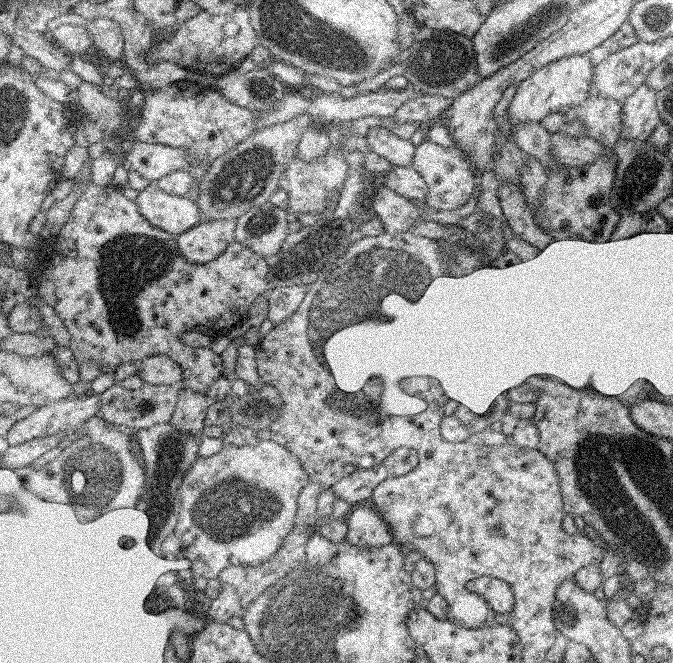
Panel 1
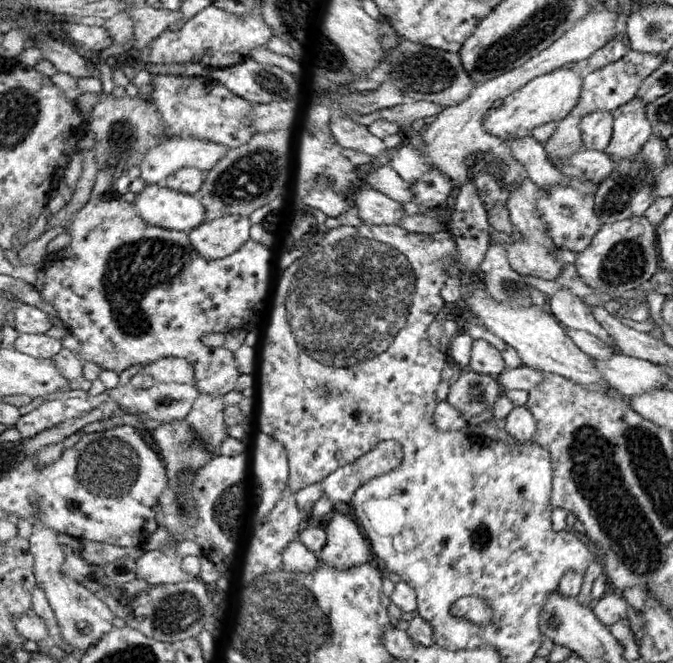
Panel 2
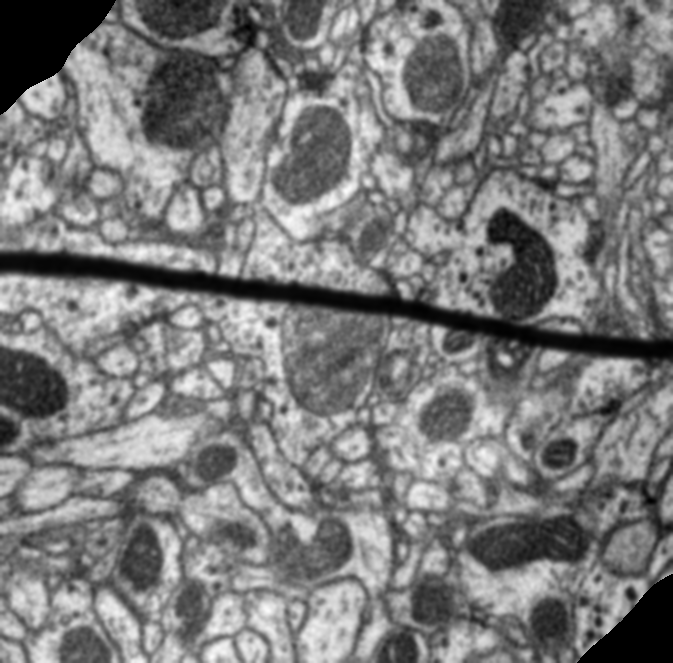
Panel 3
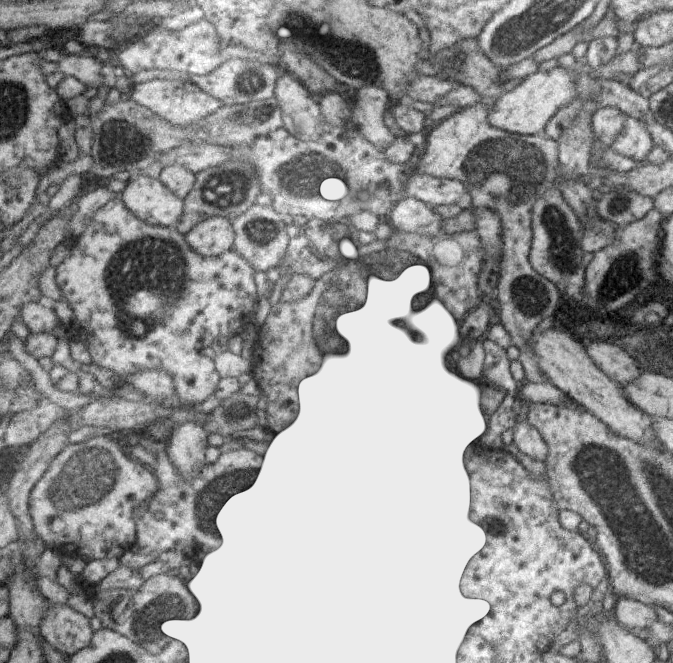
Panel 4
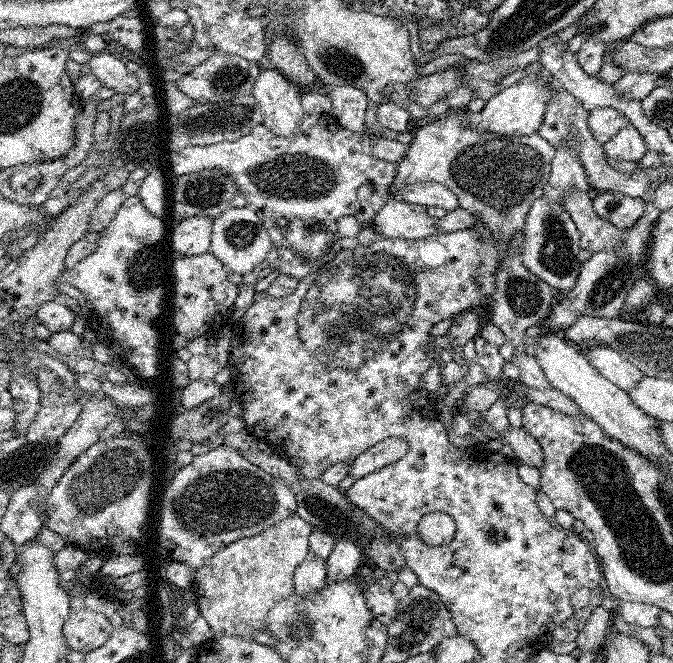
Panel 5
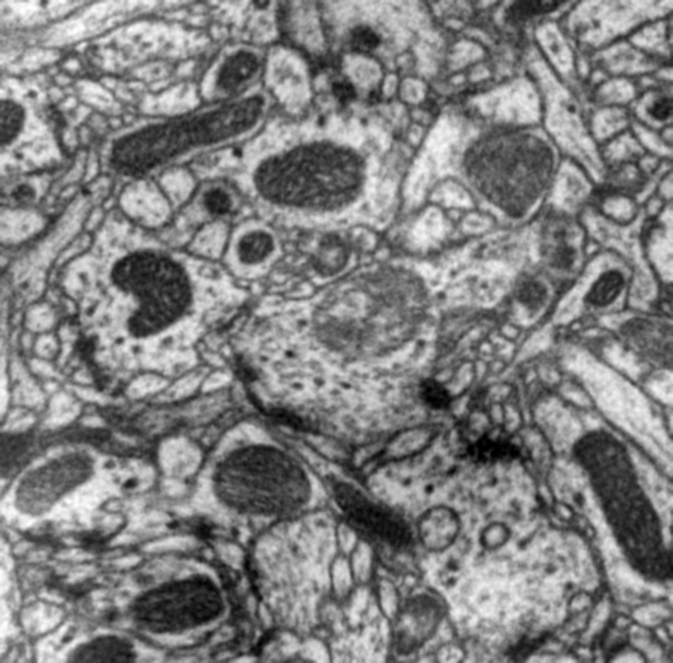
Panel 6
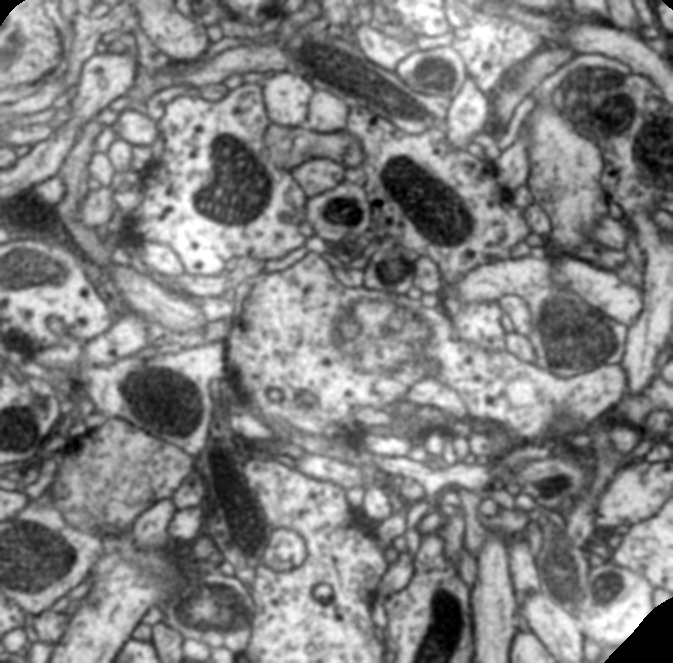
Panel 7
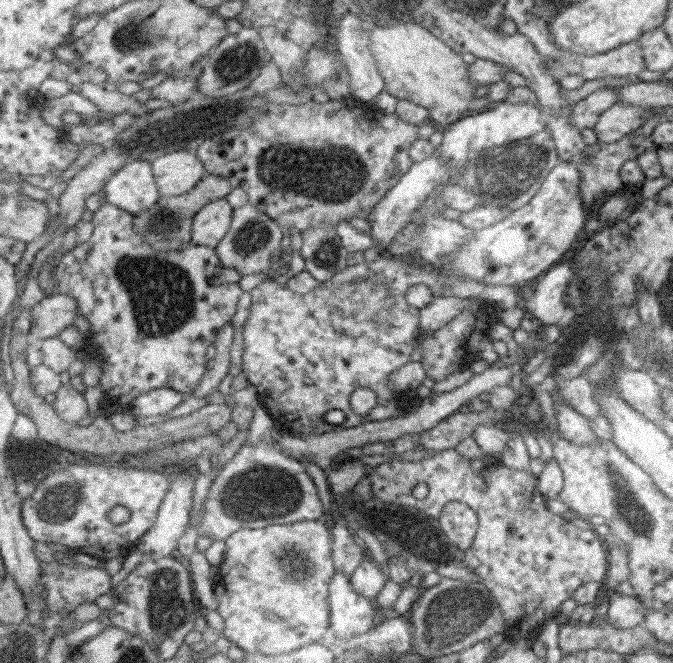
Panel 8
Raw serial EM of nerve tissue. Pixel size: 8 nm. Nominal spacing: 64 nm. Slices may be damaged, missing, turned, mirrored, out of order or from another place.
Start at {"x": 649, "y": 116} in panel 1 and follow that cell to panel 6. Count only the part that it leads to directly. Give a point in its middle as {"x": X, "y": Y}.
{"x": 627, "y": 149}

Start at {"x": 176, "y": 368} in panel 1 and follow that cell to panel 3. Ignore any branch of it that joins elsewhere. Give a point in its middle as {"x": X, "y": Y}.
{"x": 451, "y": 205}

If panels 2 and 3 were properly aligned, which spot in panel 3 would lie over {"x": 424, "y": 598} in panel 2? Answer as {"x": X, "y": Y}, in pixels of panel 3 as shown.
{"x": 97, "y": 245}

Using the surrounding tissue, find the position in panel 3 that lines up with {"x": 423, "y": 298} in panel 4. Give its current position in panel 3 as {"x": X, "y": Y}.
{"x": 300, "y": 384}

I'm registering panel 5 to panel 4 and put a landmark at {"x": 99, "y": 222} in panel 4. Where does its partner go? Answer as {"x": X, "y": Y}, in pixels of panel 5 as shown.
{"x": 115, "y": 221}

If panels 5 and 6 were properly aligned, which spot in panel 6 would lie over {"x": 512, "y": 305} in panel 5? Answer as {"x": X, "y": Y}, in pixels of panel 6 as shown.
{"x": 523, "y": 304}

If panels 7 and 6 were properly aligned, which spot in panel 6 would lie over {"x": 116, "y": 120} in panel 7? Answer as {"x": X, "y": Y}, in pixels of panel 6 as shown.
{"x": 29, "y": 324}

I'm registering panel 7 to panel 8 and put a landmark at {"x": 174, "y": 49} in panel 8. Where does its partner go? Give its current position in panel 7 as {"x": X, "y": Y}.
{"x": 405, "y": 17}

